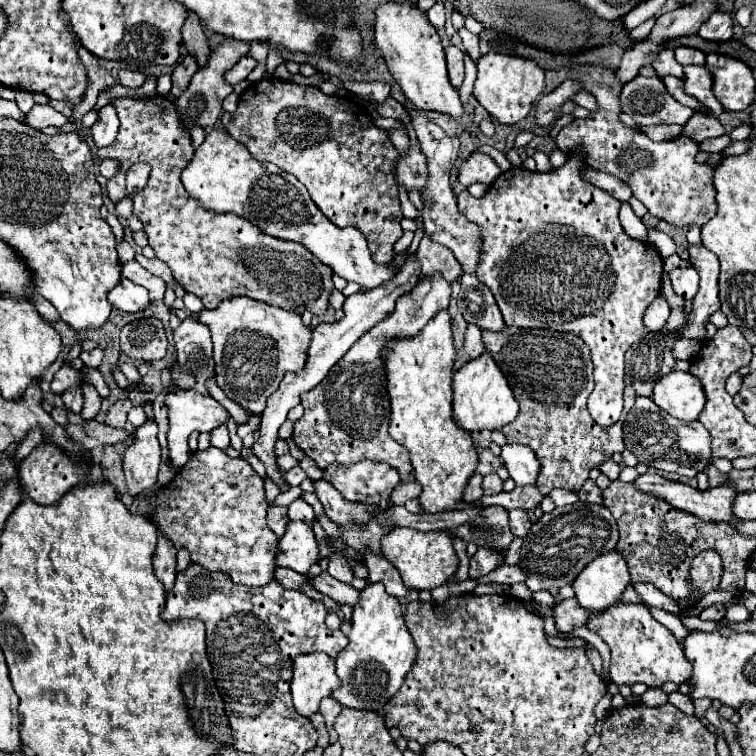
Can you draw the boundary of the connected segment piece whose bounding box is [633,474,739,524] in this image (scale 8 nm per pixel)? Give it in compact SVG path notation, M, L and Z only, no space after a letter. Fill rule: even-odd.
M643 474L633 482L639 490L659 496L667 500L671 506L679 510L687 510L703 520L717 520L717 522L731 522L739 520L731 512L731 504L735 502L735 490L731 488L709 488L699 490L683 482L667 480L659 474Z

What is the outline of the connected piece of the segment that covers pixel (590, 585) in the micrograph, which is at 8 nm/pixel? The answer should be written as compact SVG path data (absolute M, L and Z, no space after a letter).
M619 552L595 558L573 582L575 596L587 612L599 612L621 600L631 574Z

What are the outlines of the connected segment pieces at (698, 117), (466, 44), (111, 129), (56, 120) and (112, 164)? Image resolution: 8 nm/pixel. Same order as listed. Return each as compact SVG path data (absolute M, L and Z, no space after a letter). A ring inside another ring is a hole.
M695 112L691 116L691 120L683 126L683 134L693 138L693 140L707 140L707 138L717 138L717 136L723 136L725 134L725 128L723 124L715 118L715 116L707 116L707 114L701 114L701 112Z
M461 28L459 30L459 36L461 36L461 40L463 40L463 48L469 52L469 56L477 62L479 60L479 56L481 56L481 52L479 52L479 38L475 36L475 34L471 34L467 28Z
M111 104L103 106L99 110L99 120L91 128L93 142L97 146L109 146L117 136L117 128L119 128L119 118L115 116L115 108L111 108Z
M45 104L45 106L31 108L31 112L27 114L27 124L35 130L41 130L43 126L65 126L65 124L69 124L69 118L63 116L61 112L53 110L49 104Z
M105 158L99 162L99 174L105 176L105 178L111 178L115 176L115 172L119 170L119 162L117 160L111 160L111 158Z

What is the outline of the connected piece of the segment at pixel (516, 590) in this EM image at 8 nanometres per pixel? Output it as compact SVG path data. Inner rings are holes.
M511 584L509 592L513 596L517 596L519 600L523 600L523 602L531 602L533 600L533 592L527 588L527 584Z

